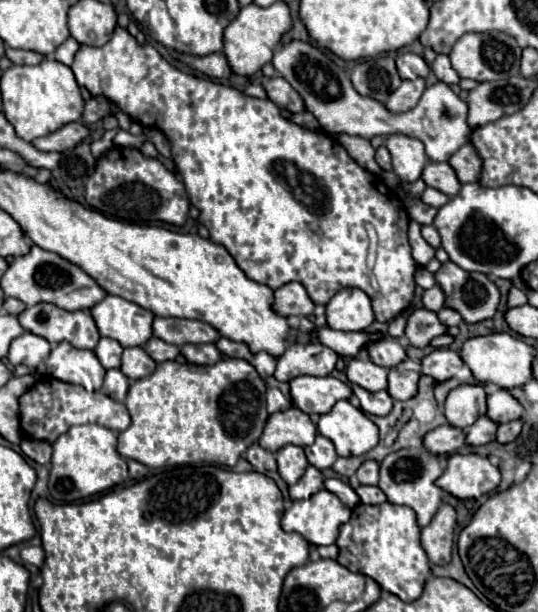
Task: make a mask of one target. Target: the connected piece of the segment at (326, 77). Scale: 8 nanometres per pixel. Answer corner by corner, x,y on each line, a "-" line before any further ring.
290,41
288,45
278,47
272,65
282,77
286,77
286,81
290,81
290,85
294,85
294,89
298,89
298,93
302,93
306,109
318,119
320,127
328,133
348,133
364,139
402,133
420,139
426,147
428,159
432,161
448,161
462,145
470,141
472,129
466,121
468,105
442,81
428,87
420,97
418,105
412,107
410,111
392,113
384,103
372,97
362,97
352,87
346,73
340,67
336,67
324,55
324,51
320,51
310,43

